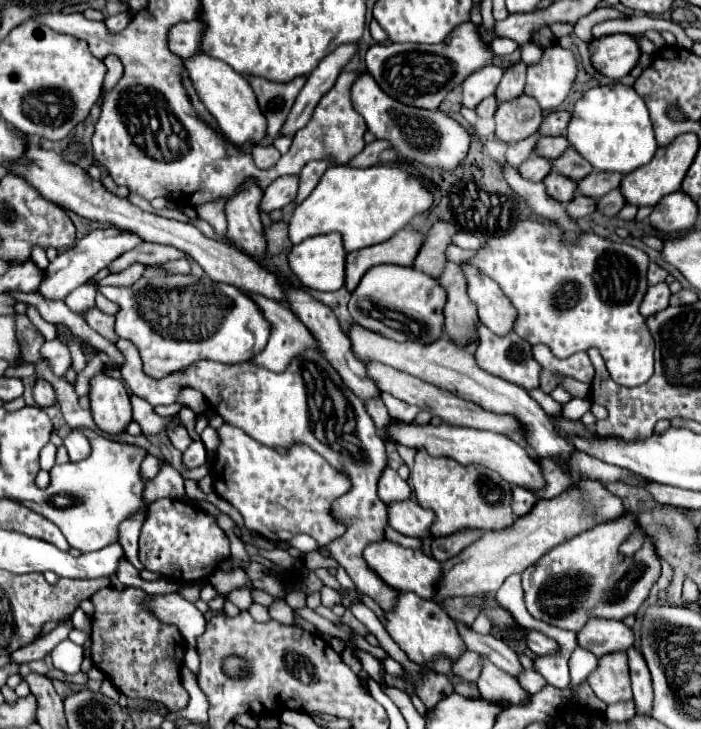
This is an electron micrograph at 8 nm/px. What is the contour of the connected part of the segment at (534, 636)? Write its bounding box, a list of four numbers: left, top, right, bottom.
[522,632,560,656]

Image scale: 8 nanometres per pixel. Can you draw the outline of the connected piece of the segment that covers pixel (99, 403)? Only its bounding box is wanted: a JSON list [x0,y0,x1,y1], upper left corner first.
[90,372,132,434]

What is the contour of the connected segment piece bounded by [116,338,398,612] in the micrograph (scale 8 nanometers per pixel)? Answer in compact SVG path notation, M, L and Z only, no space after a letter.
M122 338L116 342L116 346L126 356L126 364L120 368L120 372L128 390L148 400L152 406L174 404L182 386L196 388L206 396L212 410L216 410L228 424L242 428L258 442L266 446L286 448L292 444L308 444L312 450L324 456L324 460L328 460L332 468L344 472L350 478L352 488L346 492L346 496L340 496L332 504L332 518L344 524L346 532L342 538L326 544L324 550L330 554L330 558L336 560L338 566L346 570L358 592L370 596L384 612L392 612L398 592L392 586L384 584L380 576L376 576L376 572L368 568L362 556L368 544L386 538L384 530L388 526L388 506L378 498L378 480L388 466L386 448L376 434L366 406L346 388L340 374L322 354L306 352L304 356L292 360L292 364L280 374L264 370L250 362L228 366L212 360L198 360L184 372L152 380L144 374L142 360L130 340Z

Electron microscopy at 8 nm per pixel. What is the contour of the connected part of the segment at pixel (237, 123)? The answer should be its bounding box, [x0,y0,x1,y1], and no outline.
[186,52,266,144]

